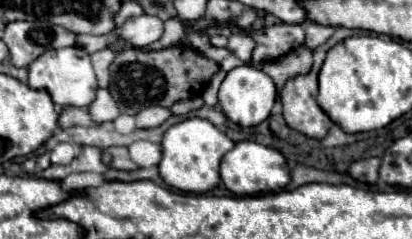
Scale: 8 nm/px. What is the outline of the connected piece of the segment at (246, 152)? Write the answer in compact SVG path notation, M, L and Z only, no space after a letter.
M255 141L235 143L235 147L223 155L219 175L221 175L221 181L225 183L225 187L235 195L273 193L273 191L283 189L291 181L285 157L277 149L265 147L265 145L255 143Z

